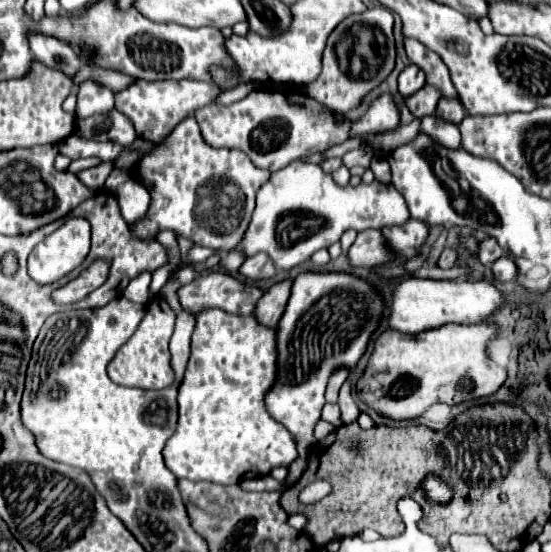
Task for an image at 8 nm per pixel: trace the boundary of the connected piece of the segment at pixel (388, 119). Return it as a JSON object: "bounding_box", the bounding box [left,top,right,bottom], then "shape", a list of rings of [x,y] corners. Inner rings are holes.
{"bounding_box":[349,94,401,138],"shape":[[[381,94],[375,98],[367,112],[351,122],[351,134],[349,138],[363,138],[367,134],[381,134],[387,130],[395,130],[401,126],[399,110],[393,102],[391,94]]]}

